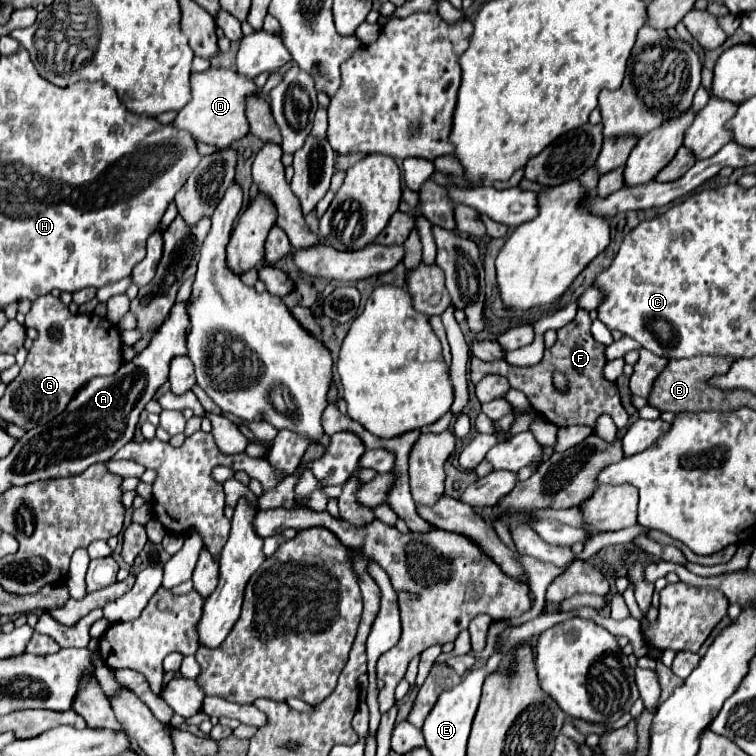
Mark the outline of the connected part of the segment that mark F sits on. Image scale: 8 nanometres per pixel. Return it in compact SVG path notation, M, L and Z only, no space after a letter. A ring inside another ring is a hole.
M578 311L576 319L572 323L568 323L566 327L562 327L558 331L558 339L556 343L544 351L544 357L538 365L532 367L512 367L506 361L480 361L476 357L470 359L470 379L472 383L478 383L482 377L486 375L502 375L508 381L512 381L512 389L522 391L530 405L550 423L562 427L562 425L588 425L588 427L596 427L596 421L600 415L610 415L614 425L618 429L628 425L628 413L624 411L622 403L620 403L620 395L614 383L608 383L602 377L602 369L606 365L604 359L604 345L596 343L592 339L590 333L590 317L588 311ZM560 369L570 383L570 389L566 393L558 393L552 385L552 373Z

